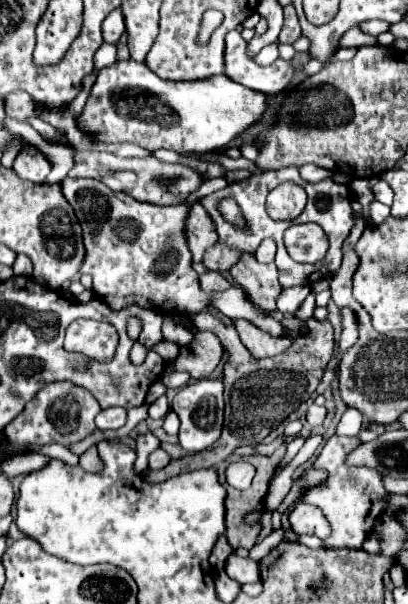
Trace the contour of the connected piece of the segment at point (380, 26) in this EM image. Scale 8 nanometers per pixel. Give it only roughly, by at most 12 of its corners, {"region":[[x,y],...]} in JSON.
{"region":[[369,21],[359,25],[361,31],[369,35],[379,35],[389,31],[385,21]]}

